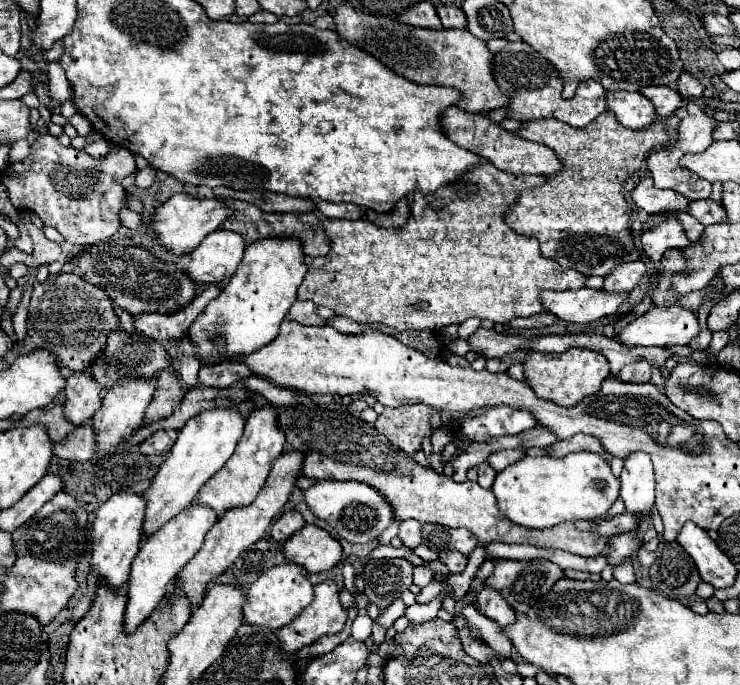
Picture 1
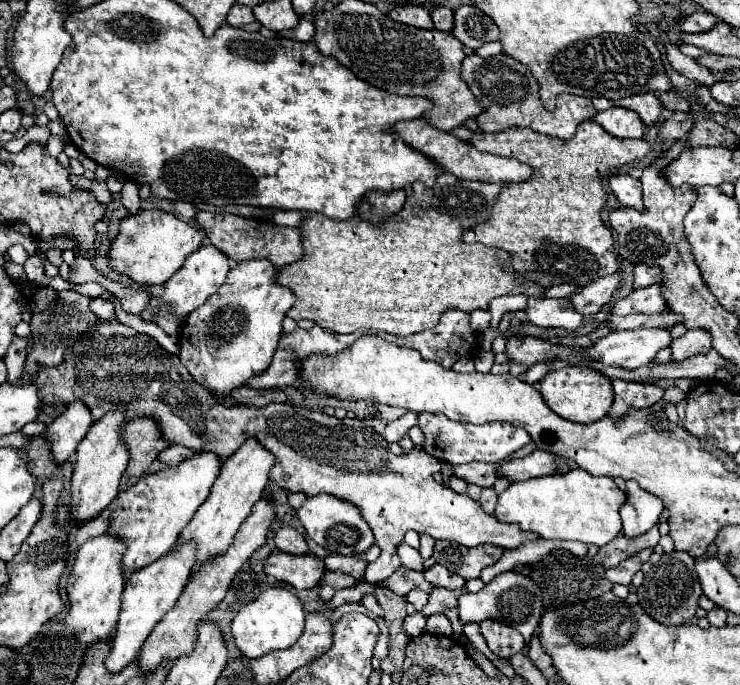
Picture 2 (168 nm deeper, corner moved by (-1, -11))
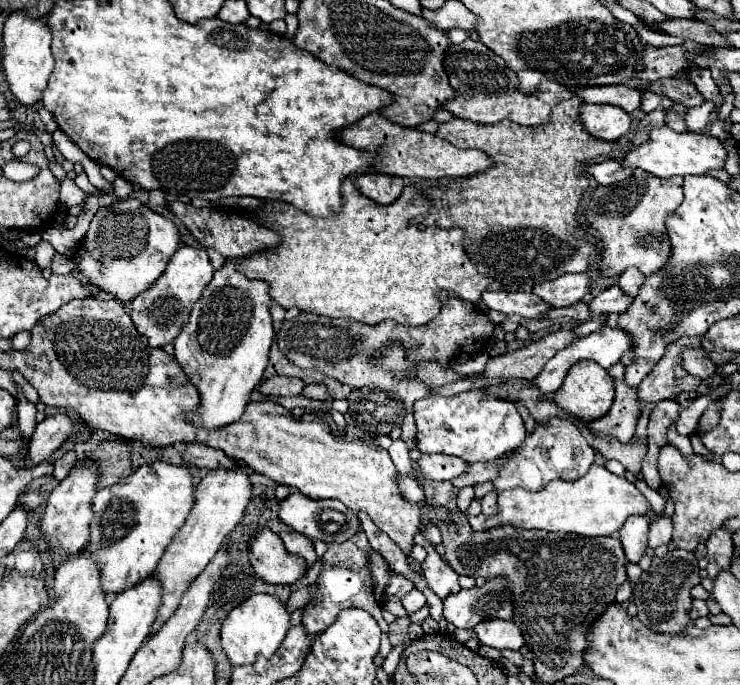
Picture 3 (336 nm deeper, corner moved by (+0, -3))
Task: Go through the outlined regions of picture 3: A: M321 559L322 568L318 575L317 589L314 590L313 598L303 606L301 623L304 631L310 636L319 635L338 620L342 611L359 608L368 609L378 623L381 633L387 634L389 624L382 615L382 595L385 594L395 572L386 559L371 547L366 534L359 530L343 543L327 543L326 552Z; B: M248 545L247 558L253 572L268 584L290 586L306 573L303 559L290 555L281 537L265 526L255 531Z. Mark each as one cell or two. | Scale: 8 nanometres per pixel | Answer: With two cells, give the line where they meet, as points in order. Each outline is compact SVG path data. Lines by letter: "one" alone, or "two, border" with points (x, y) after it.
A: one
B: one

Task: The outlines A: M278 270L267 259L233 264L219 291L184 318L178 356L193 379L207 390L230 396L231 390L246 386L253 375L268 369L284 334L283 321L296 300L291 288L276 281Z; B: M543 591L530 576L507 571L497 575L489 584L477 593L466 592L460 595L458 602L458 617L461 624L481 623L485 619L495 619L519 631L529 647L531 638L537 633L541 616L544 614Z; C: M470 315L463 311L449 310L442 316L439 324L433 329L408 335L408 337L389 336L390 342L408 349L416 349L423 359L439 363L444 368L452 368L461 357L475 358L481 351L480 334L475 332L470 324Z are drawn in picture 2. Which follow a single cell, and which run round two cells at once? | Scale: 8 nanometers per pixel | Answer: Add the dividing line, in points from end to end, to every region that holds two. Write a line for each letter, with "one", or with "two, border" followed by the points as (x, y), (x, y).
A: one
B: one
C: one

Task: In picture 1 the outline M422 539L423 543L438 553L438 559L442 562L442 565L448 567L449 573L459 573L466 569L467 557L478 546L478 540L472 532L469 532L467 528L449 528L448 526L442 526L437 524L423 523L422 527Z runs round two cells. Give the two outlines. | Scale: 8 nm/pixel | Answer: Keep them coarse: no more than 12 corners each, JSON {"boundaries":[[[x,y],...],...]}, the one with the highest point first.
{"boundaries":[[[423,523],[423,543],[434,552],[469,556],[478,540],[467,528]],[[447,550],[438,553],[449,573],[466,569],[464,553]]]}

